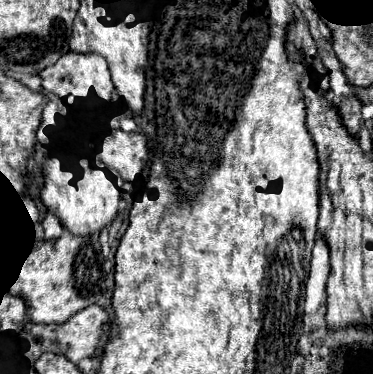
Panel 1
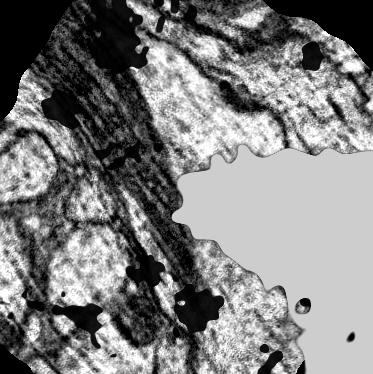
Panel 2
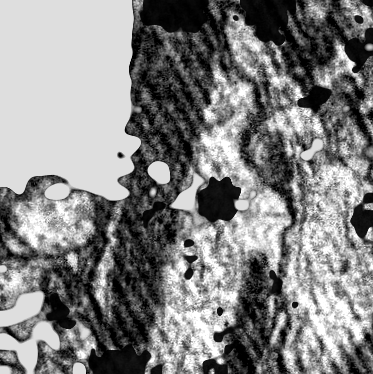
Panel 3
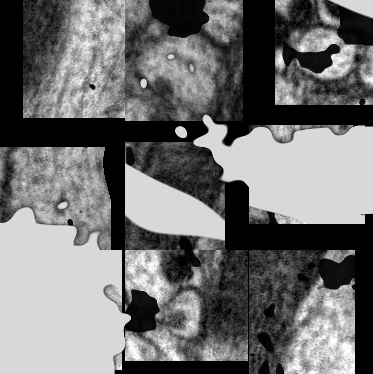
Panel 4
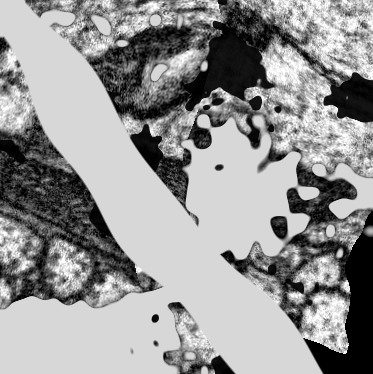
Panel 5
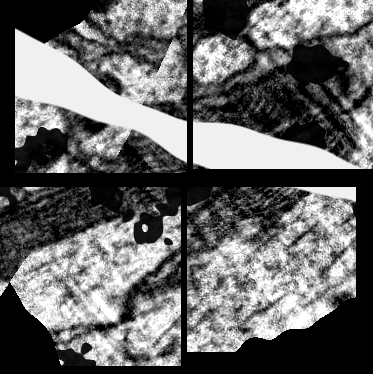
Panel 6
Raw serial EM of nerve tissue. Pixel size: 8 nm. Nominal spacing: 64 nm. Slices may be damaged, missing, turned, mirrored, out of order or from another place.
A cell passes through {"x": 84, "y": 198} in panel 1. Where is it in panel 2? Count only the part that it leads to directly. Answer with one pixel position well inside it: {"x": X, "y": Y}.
{"x": 88, "y": 268}

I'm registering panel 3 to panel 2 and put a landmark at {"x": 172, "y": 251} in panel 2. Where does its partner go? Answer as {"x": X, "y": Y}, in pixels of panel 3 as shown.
{"x": 130, "y": 257}

